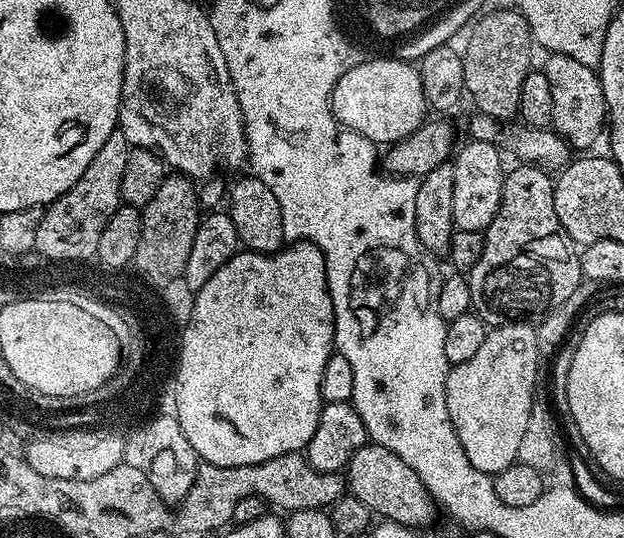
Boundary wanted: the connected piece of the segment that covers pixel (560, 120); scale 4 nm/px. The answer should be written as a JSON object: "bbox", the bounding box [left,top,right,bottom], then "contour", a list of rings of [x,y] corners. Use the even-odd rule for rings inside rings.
{"bbox":[542,53,608,152],"contour":[[[549,53],[548,58],[542,63],[542,69],[546,80],[550,83],[550,97],[554,100],[554,116],[551,129],[556,131],[564,139],[573,151],[584,152],[587,146],[592,146],[600,138],[600,133],[605,133],[608,105],[602,92],[599,73],[591,66],[578,64],[578,60],[570,60],[570,56]]]}

